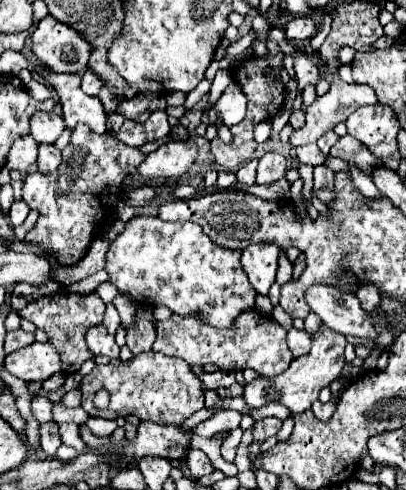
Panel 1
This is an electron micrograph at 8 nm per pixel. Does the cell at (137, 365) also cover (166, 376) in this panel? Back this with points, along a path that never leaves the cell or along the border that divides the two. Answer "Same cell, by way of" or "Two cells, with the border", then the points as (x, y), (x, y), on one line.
Same cell, by way of (152, 366)

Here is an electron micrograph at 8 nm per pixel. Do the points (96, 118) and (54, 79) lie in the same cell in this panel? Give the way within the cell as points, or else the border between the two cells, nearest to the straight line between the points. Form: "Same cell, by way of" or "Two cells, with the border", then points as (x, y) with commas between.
Same cell, by way of (75, 99)

